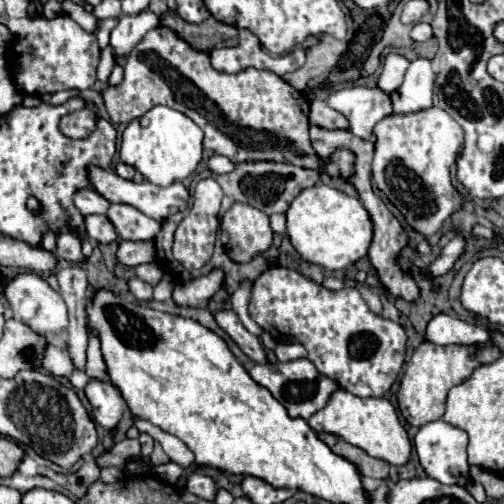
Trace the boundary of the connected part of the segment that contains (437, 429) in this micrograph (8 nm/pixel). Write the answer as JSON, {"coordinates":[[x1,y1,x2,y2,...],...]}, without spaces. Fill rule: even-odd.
{"coordinates":[[442,419,420,427,414,437,414,447,416,447,422,469,426,471,428,477,432,477,444,485,470,483,470,465,466,461,466,445,468,445,468,435,462,429,456,429]]}

